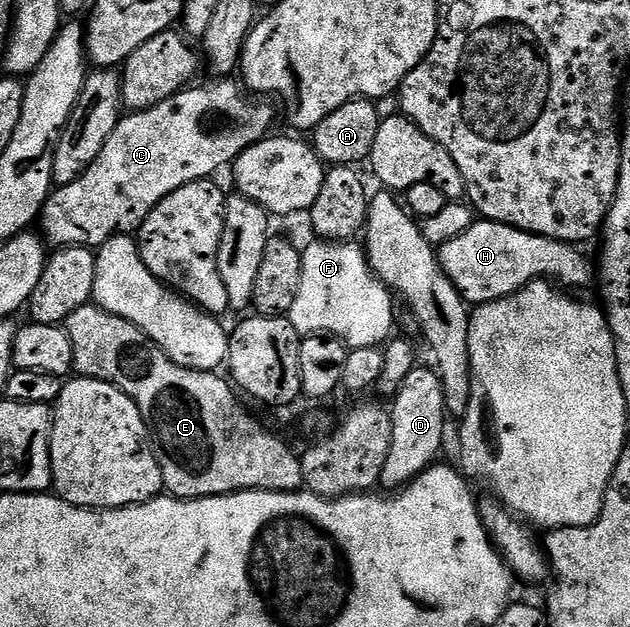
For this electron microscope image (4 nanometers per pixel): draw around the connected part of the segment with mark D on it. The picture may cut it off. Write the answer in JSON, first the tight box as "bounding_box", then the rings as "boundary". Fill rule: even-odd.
{"bounding_box":[380,365,447,489],"boundary":[[[418,365],[411,373],[407,373],[403,385],[392,396],[391,403],[391,453],[387,453],[387,465],[383,465],[380,486],[400,489],[438,462],[437,454],[445,439],[445,419],[447,420],[441,378],[436,370],[429,368],[428,371],[424,365]]]}

